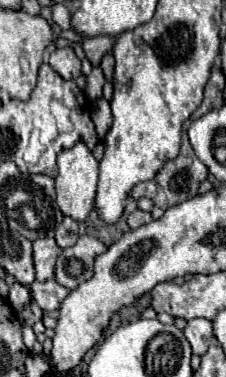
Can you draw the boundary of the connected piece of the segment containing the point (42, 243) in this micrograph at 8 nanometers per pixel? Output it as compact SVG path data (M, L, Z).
M44 236L34 242L34 268L38 282L54 278L54 262L60 252L62 248L56 244L52 236Z

